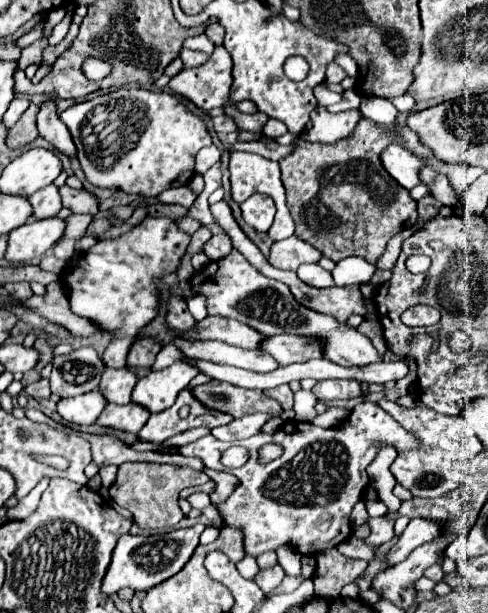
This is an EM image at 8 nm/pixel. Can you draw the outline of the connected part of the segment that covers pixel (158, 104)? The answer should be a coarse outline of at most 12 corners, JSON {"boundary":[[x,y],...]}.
{"boundary":[[124,86],[60,120],[90,184],[156,198],[212,144],[176,96]]}

